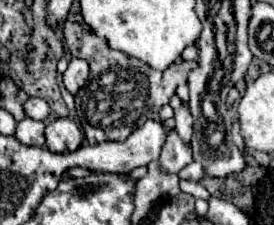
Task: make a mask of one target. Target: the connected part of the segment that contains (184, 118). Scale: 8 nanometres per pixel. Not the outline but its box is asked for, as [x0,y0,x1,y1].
[170,94,192,142]

